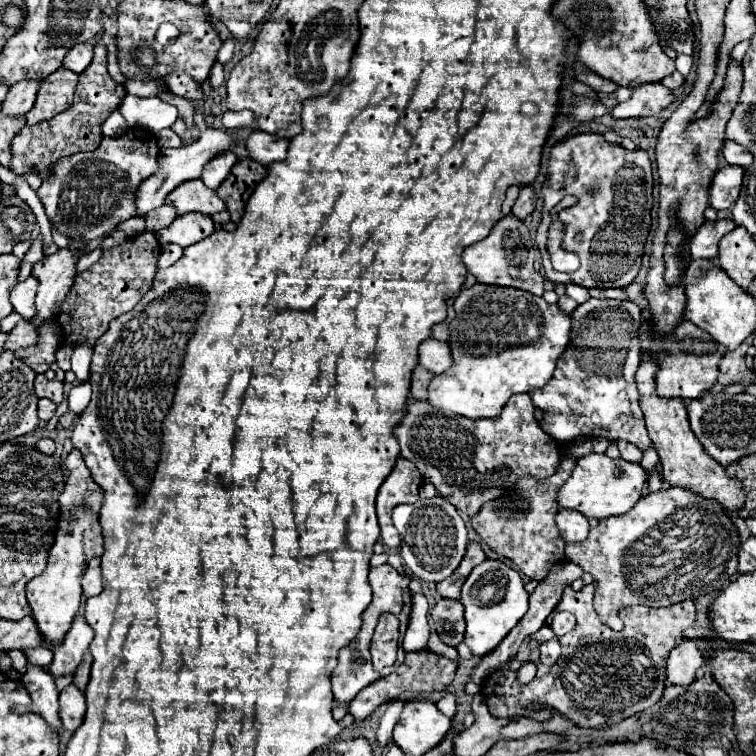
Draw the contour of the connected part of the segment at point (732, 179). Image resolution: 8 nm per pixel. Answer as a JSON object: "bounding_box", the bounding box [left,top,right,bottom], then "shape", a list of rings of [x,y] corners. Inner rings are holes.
{"bounding_box":[710,165,744,209],"shape":[[[726,165],[722,167],[710,187],[710,205],[714,209],[730,209],[738,199],[744,179],[744,167]]]}

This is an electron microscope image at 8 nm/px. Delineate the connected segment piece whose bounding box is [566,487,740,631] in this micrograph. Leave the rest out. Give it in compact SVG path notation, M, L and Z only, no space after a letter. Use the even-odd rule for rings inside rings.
M668 487L644 495L632 513L602 519L590 529L586 541L566 545L566 557L594 577L594 609L606 625L620 631L618 613L624 607L668 607L724 589L738 573L738 549L738 529L718 501L684 487ZM684 555L692 555L692 563L682 563L666 571L668 575L646 579L646 571L656 573L656 557L674 561Z

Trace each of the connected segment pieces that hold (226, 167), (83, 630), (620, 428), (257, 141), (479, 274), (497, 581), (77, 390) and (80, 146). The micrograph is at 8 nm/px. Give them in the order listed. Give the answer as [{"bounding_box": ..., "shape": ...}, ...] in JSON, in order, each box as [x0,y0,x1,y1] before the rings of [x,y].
[{"bounding_box":[202,153,238,189],"shape":[[[222,153],[222,157],[218,157],[218,161],[210,161],[202,173],[202,181],[206,187],[210,189],[218,189],[222,185],[222,181],[232,173],[232,167],[236,165],[238,157],[234,153]]]},{"bounding_box":[50,617,94,679],"shape":[[[76,617],[64,641],[54,647],[54,659],[50,663],[50,675],[54,679],[72,677],[74,669],[80,665],[84,651],[88,649],[94,633],[82,617]]]},{"bounding_box":[530,299,652,451],"shape":[[[590,299],[586,301],[584,305],[578,305],[572,313],[570,313],[570,319],[572,319],[572,329],[570,329],[570,345],[564,349],[564,353],[560,355],[558,363],[556,363],[556,371],[552,375],[552,379],[546,383],[546,387],[542,389],[536,389],[534,393],[530,393],[532,397],[532,403],[536,409],[542,411],[542,419],[538,421],[540,429],[544,433],[548,433],[552,439],[556,441],[572,441],[576,437],[606,437],[606,439],[626,439],[630,443],[634,443],[640,451],[646,451],[652,441],[648,437],[648,431],[646,431],[646,425],[644,425],[644,417],[642,417],[642,411],[638,407],[638,389],[636,389],[636,381],[634,381],[634,371],[638,369],[640,365],[640,325],[642,325],[642,309],[632,303],[632,301],[604,301],[604,299]]]},{"bounding_box":[246,131,288,165],"shape":[[[254,131],[248,141],[246,149],[250,151],[250,157],[262,165],[270,165],[274,161],[282,161],[284,153],[288,149],[288,139],[274,137],[272,133],[266,131]]]},{"bounding_box":[462,215,544,295],"shape":[[[504,215],[490,231],[490,235],[470,247],[464,249],[462,261],[480,283],[490,283],[490,285],[508,285],[508,287],[518,287],[524,291],[530,291],[534,295],[544,293],[544,277],[534,271],[534,243],[530,239],[530,229],[524,225],[522,219],[516,215]]]},{"bounding_box":[460,559,528,657],"shape":[[[486,559],[472,569],[472,573],[462,585],[460,601],[466,607],[464,643],[476,657],[484,657],[494,647],[498,647],[498,643],[512,631],[512,627],[528,611],[528,593],[524,589],[520,573],[500,559]]]},{"bounding_box":[68,383,92,413],"shape":[[[76,383],[76,385],[70,389],[70,395],[68,395],[68,407],[70,407],[70,411],[82,413],[82,411],[88,407],[90,397],[92,397],[92,387],[90,387],[90,383]]]},{"bounding_box":[10,43,126,177],"shape":[[[102,43],[94,45],[94,61],[90,63],[90,67],[86,67],[80,73],[80,81],[76,87],[76,95],[74,95],[74,103],[62,111],[60,115],[52,117],[50,121],[42,121],[34,127],[24,127],[12,141],[12,163],[10,169],[14,173],[24,173],[30,167],[36,167],[40,171],[40,177],[46,177],[46,169],[50,169],[50,165],[54,161],[58,161],[60,157],[66,155],[74,155],[78,151],[94,151],[100,141],[102,141],[102,123],[106,121],[106,117],[118,109],[118,105],[122,103],[122,97],[126,95],[124,85],[116,83],[110,75],[108,75],[108,49]]]}]

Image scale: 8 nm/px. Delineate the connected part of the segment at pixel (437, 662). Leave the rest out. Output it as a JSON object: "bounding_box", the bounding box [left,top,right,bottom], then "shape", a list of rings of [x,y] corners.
{"bounding_box":[348,651,458,727],"shape":[[[420,651],[420,653],[408,653],[406,655],[406,661],[402,663],[402,667],[396,669],[396,673],[388,675],[388,677],[382,677],[378,681],[374,681],[372,685],[368,685],[366,689],[362,689],[350,703],[348,703],[348,713],[354,717],[354,727],[360,725],[368,715],[374,713],[374,709],[378,709],[382,703],[386,701],[392,701],[400,695],[410,695],[410,697],[416,697],[416,695],[432,695],[432,693],[442,693],[450,687],[450,683],[454,681],[454,675],[456,675],[456,669],[458,669],[458,661],[450,661],[446,657],[440,657],[432,651]]]}

